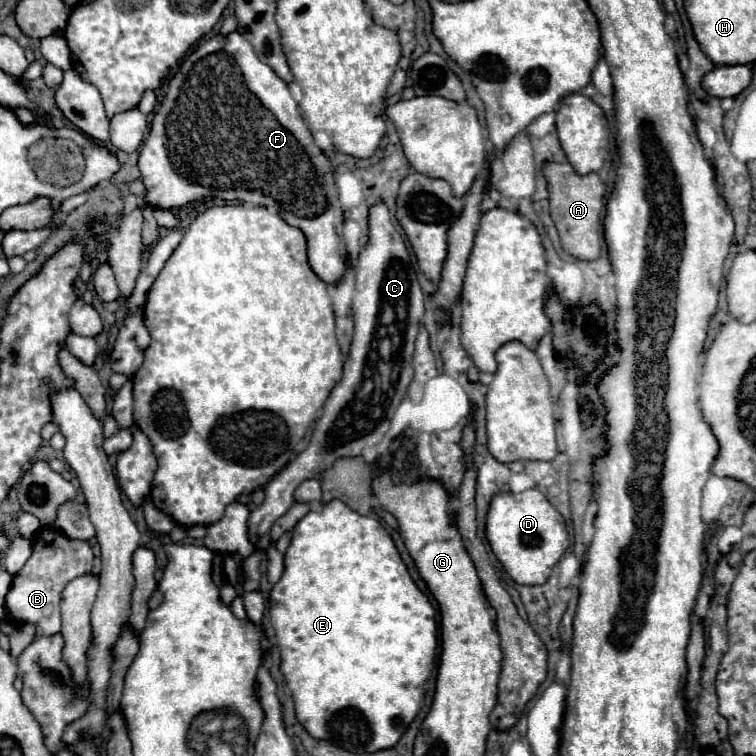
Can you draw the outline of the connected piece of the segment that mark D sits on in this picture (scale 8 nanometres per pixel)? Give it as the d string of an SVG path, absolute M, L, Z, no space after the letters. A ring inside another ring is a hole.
M537 488L519 494L505 492L493 496L487 512L485 536L491 544L493 554L503 564L507 574L517 584L527 586L545 584L551 574L551 568L569 548L569 534L563 516L549 504L545 494L541 494Z

